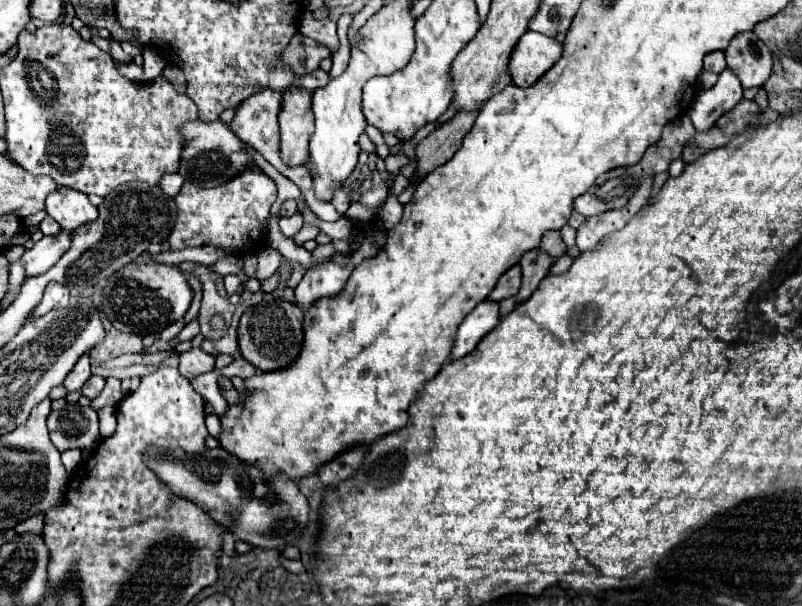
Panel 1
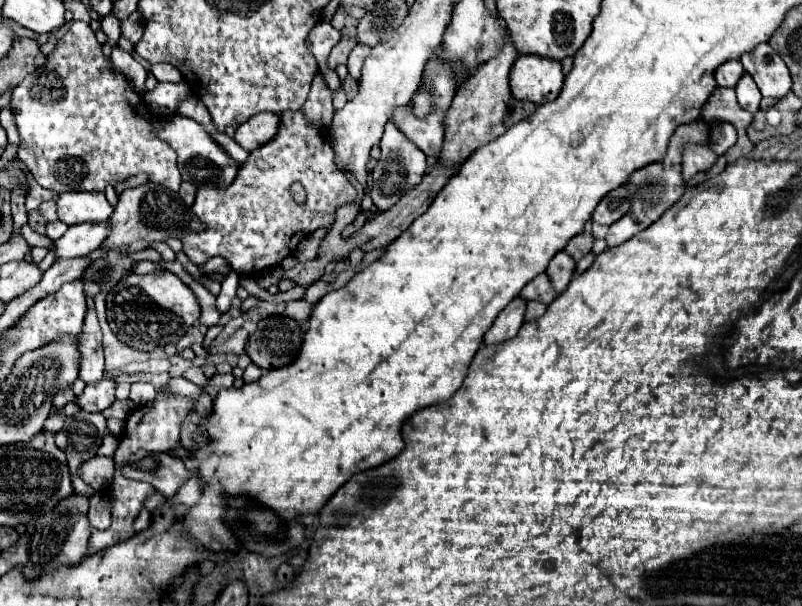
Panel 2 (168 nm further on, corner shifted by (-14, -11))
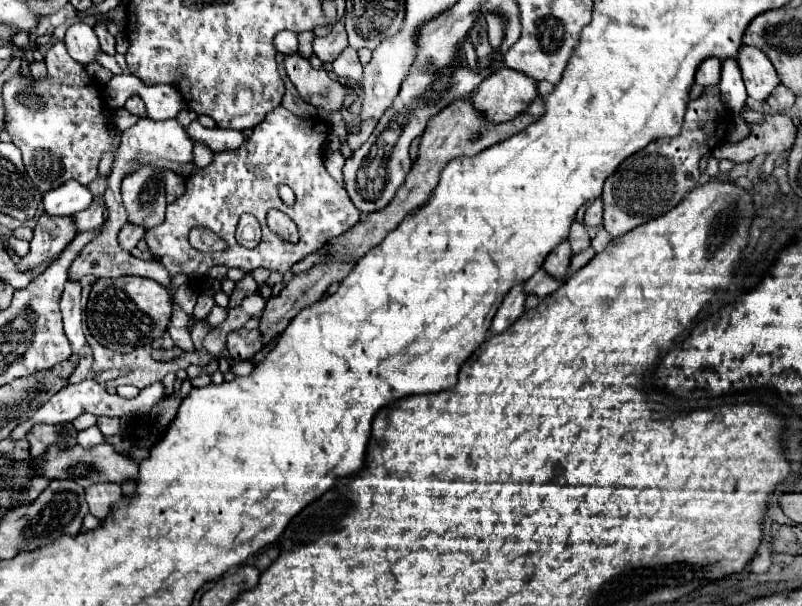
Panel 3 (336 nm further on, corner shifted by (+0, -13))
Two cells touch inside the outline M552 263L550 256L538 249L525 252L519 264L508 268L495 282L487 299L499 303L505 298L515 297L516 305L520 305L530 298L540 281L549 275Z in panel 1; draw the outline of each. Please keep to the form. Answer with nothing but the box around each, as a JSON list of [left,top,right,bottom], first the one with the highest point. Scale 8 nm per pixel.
[[515,249,552,305],[487,264,521,302]]

